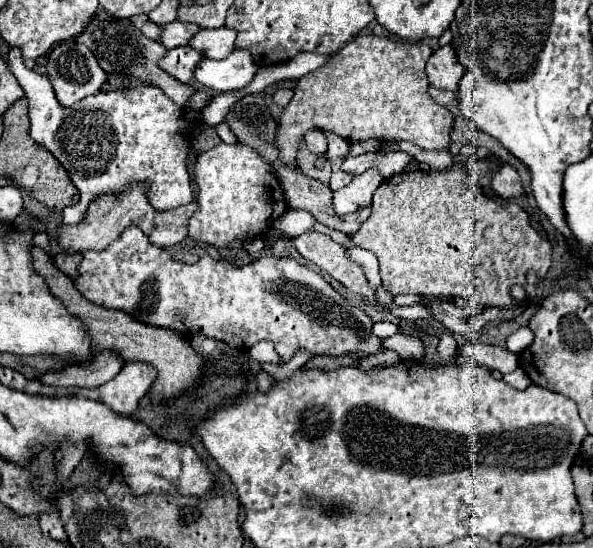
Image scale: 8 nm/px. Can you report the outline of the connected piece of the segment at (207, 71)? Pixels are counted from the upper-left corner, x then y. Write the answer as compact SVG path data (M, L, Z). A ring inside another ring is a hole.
M234 50L222 60L204 56L204 60L200 60L198 68L194 70L194 80L214 92L230 92L244 88L254 78L256 70L258 66L254 64L250 52Z

